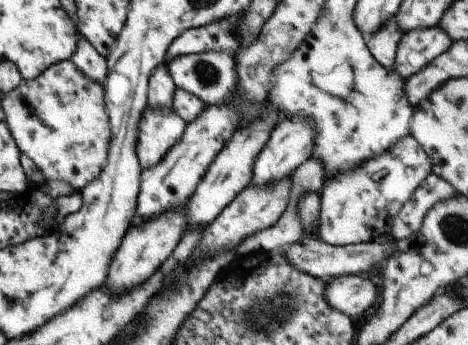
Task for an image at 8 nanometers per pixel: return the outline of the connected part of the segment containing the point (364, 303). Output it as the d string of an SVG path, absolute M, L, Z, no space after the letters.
M342 275L331 279L324 288L324 300L334 310L340 310L356 321L368 308L376 304L378 286L360 275Z

